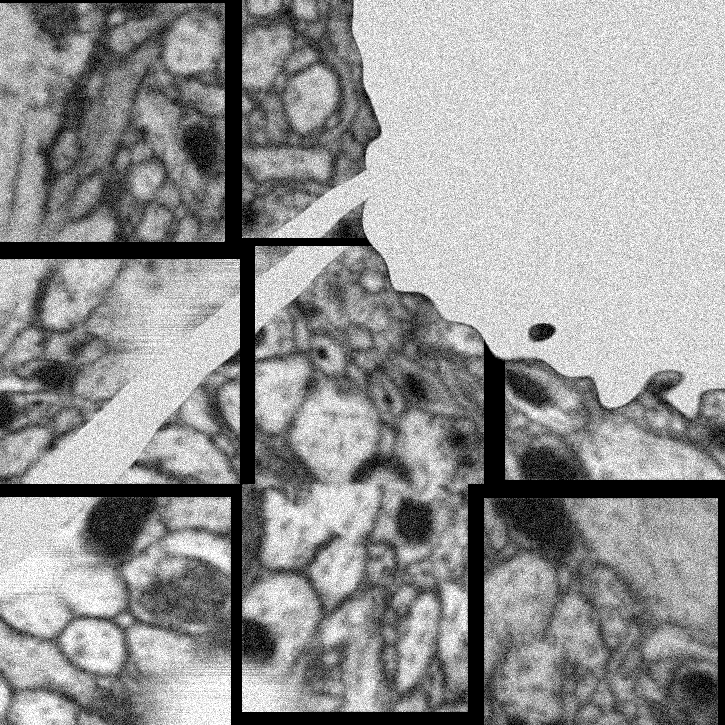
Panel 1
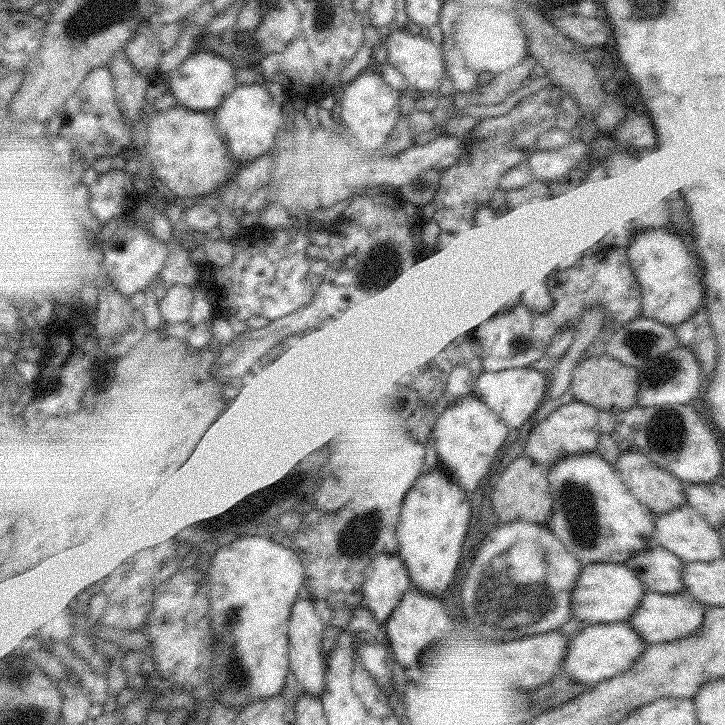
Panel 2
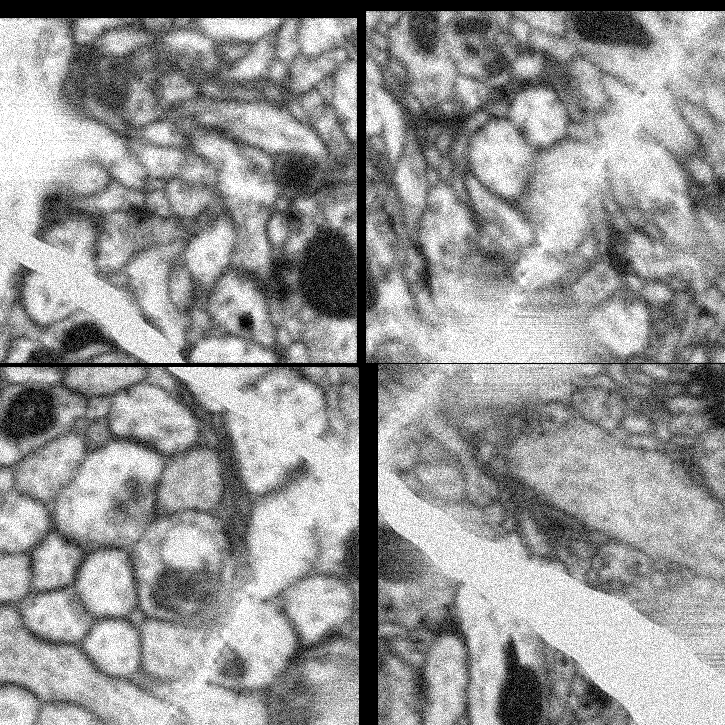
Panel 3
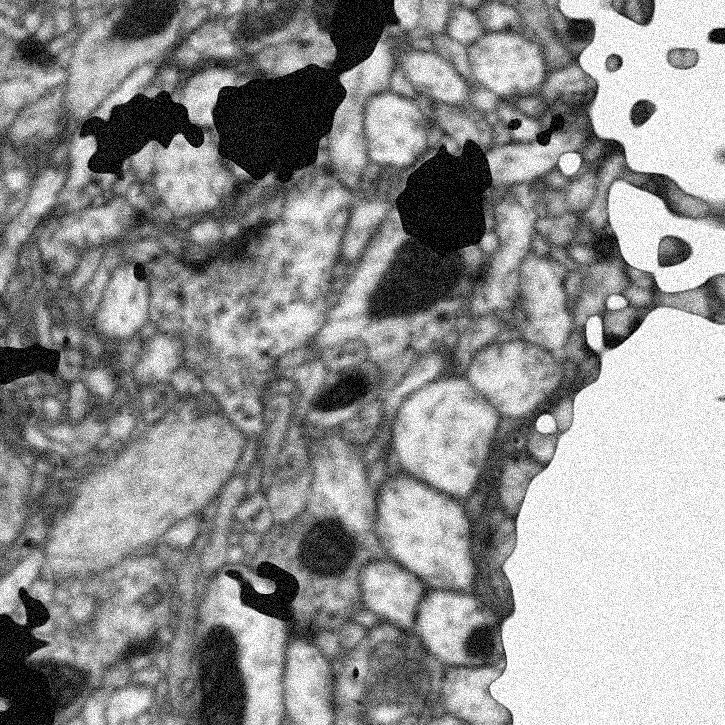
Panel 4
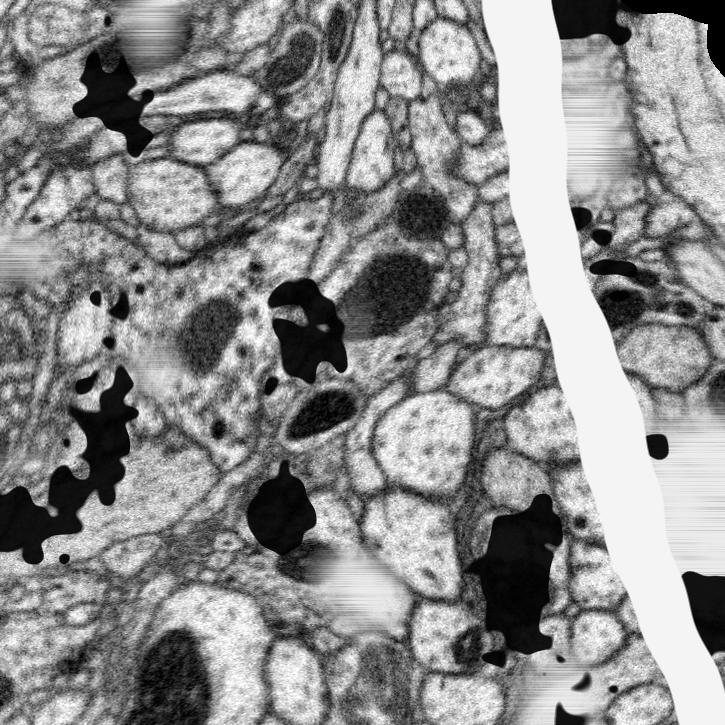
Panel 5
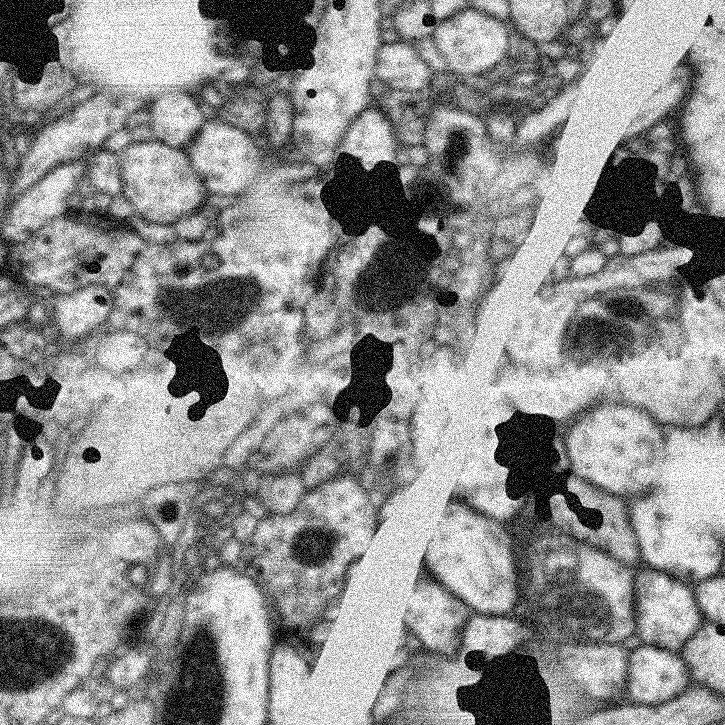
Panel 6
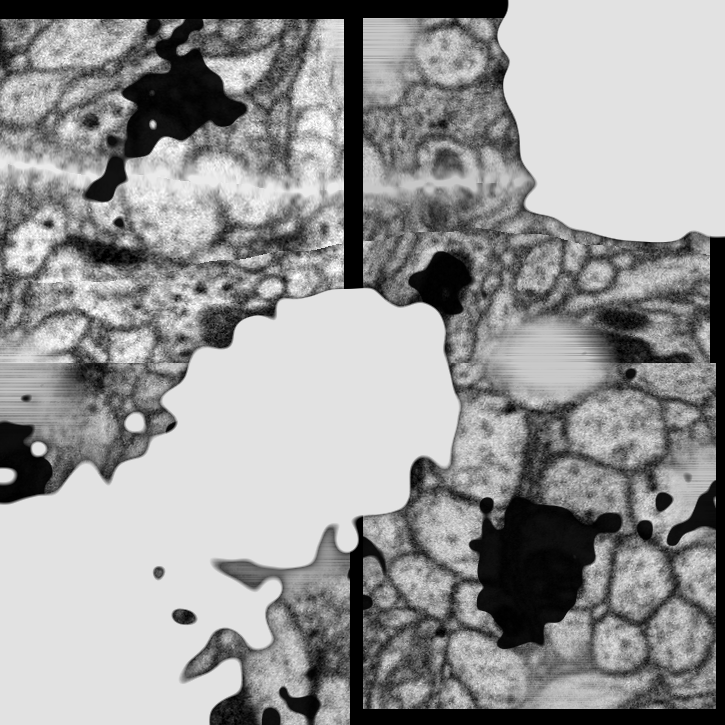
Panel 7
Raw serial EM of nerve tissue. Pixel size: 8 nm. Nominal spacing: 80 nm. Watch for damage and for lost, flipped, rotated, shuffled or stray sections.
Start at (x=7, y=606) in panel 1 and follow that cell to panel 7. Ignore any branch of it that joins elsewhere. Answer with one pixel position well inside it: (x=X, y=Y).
(x=679, y=637)

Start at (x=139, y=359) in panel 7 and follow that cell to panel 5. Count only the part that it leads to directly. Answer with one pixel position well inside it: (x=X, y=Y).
(x=92, y=319)

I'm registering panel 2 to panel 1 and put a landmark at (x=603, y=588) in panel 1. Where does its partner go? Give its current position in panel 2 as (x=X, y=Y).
(x=147, y=564)

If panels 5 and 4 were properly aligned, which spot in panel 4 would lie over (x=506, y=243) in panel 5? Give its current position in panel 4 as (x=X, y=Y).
(x=541, y=238)

